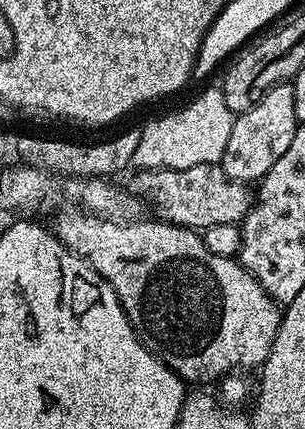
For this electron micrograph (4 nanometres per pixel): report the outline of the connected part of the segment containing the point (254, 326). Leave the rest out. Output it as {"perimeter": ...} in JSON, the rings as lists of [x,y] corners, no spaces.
{"perimeter":[[[75,209],[57,212],[54,225],[57,240],[86,260],[114,288],[141,344],[159,355],[180,378],[190,384],[216,382],[240,370],[236,368],[258,368],[264,364],[274,336],[278,336],[282,306],[235,257],[214,256],[203,237],[187,226],[173,226],[163,220],[112,222],[116,220]]]}

